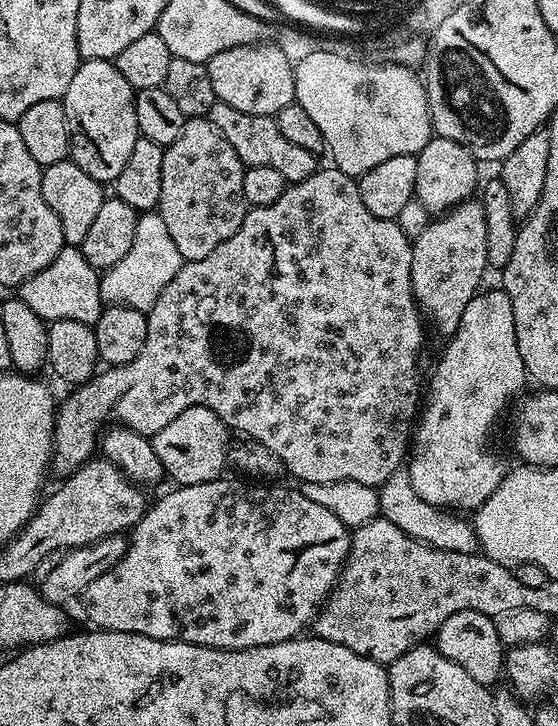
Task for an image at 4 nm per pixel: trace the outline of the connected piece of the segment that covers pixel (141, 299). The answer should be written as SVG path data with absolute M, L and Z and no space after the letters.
M159 211L137 215L134 242L130 242L130 250L126 250L126 255L114 262L114 266L103 269L100 276L101 301L105 305L130 306L146 314L154 302L158 302L158 294L170 286L170 278L178 274L185 262L182 254L178 254L178 246L174 246L174 238L170 238L170 230L166 230L166 222L162 222Z

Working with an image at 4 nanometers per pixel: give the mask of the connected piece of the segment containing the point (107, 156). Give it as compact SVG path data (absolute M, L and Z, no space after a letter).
M84 60L78 66L62 103L66 110L66 122L70 134L70 158L90 178L101 182L114 182L122 174L134 142L140 137L138 118L134 114L136 92L118 74L111 60Z

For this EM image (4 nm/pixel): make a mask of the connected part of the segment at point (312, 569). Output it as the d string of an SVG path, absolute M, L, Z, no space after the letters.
M221 478L219 480L211 480L210 482L202 482L201 484L182 484L173 487L173 492L168 492L156 505L149 507L145 511L144 516L137 522L135 528L131 529L130 539L128 540L128 549L126 554L119 560L110 570L106 570L106 574L102 574L98 578L94 578L94 582L90 582L90 586L84 589L82 603L84 603L84 612L88 615L89 625L95 626L97 629L105 632L133 632L134 634L142 634L146 638L154 638L155 640L180 640L183 644L197 644L198 646L206 646L207 648L257 648L258 646L270 646L278 642L286 642L287 640L295 640L301 635L303 628L307 629L311 621L316 619L317 612L324 607L324 603L328 601L328 596L332 592L332 587L336 585L336 579L340 576L340 570L344 567L344 559L348 557L348 551L352 545L350 528L343 524L342 519L332 514L324 506L320 506L315 502L310 502L305 494L302 494L295 487L293 488L255 488L252 484L243 484L240 480L228 480L229 478Z

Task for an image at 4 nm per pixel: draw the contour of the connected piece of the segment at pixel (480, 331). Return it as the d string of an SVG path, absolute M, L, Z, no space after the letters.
M496 286L493 292L477 292L466 310L462 310L456 333L445 344L448 345L432 372L432 381L426 384L426 399L414 424L406 471L423 501L432 503L434 507L468 514L480 508L502 482L506 465L494 453L488 452L488 439L492 436L492 427L507 410L508 403L510 408L525 391L526 373L522 366L522 354L518 354L518 338L514 334L514 306L510 306L510 298L503 287Z

